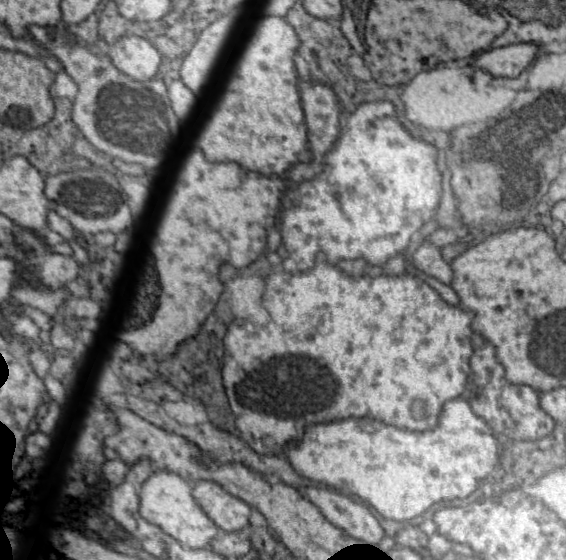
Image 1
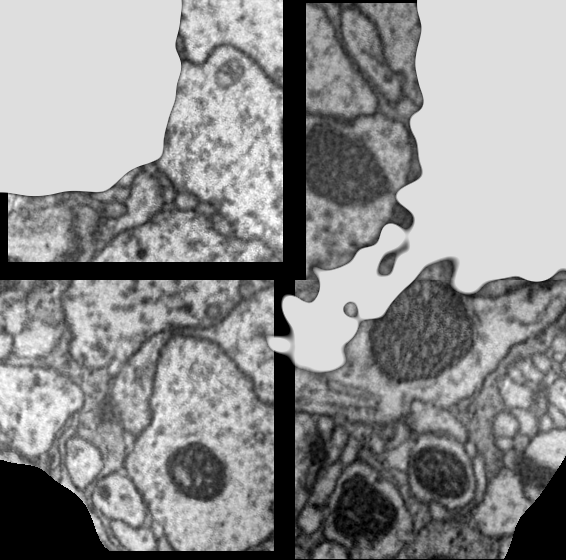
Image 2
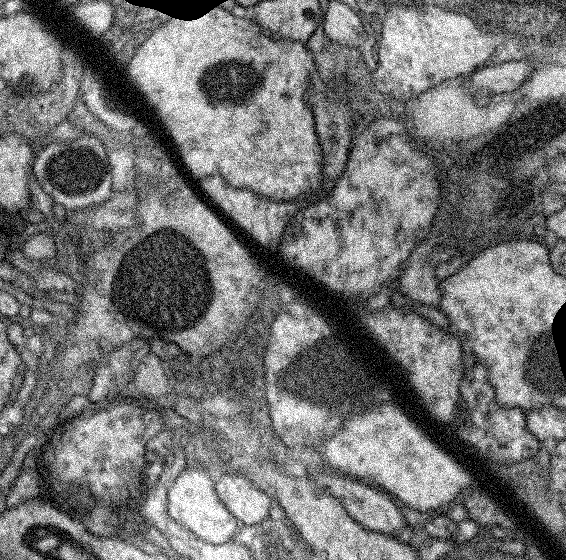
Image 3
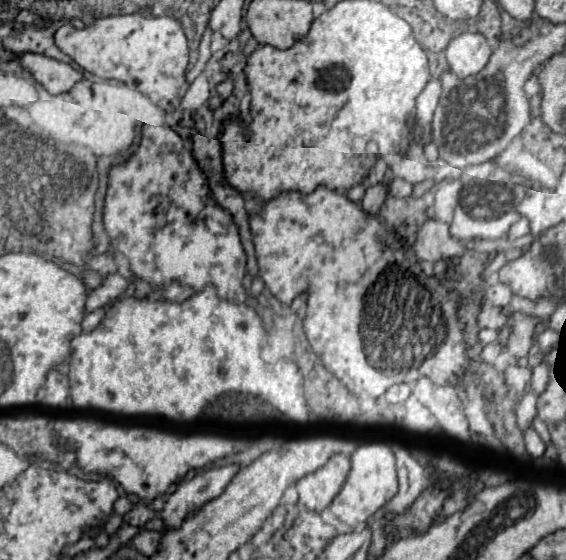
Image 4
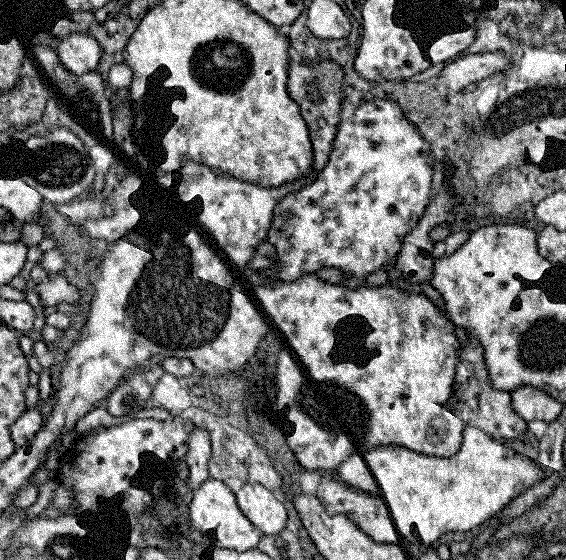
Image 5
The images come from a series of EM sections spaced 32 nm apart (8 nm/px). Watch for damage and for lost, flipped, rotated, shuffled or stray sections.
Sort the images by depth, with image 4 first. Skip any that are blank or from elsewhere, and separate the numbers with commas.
4, 1, 3, 2, 5

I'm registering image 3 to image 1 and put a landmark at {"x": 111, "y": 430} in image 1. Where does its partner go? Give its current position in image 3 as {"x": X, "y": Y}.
{"x": 153, "y": 432}

